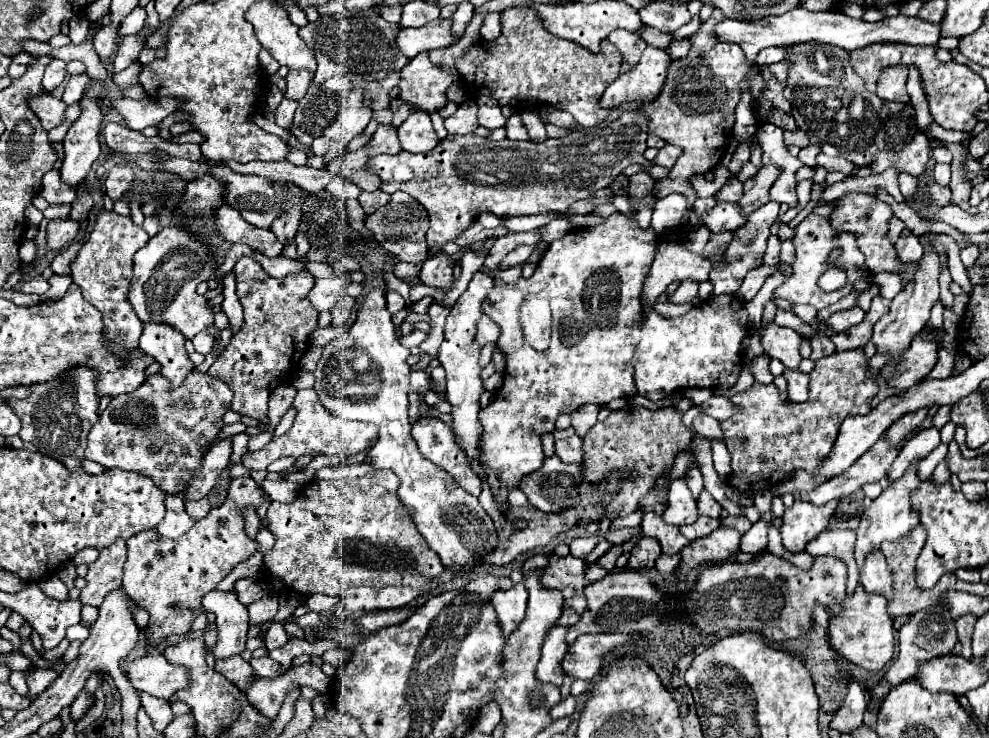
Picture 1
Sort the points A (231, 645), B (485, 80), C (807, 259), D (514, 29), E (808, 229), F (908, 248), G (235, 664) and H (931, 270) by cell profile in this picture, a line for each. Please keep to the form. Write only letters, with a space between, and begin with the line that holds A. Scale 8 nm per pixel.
A
B D
C E
F
G
H

